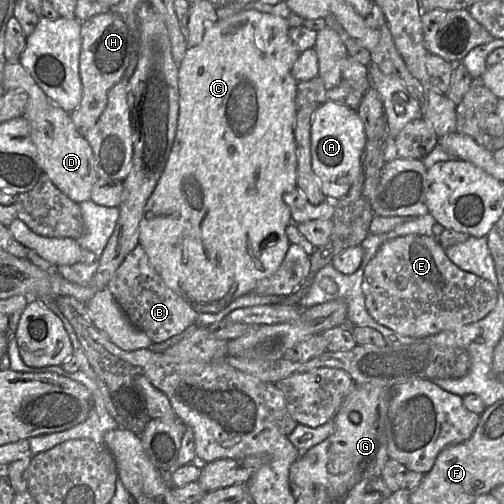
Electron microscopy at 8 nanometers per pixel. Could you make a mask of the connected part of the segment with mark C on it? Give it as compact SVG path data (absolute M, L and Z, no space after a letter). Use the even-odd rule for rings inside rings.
M254 9L241 10L207 28L202 41L189 47L178 65L179 114L176 136L165 169L143 209L139 244L164 283L198 313L217 313L237 298L252 292L259 280L277 271L291 244L286 227L292 223L292 216L283 195L297 188L298 156L294 130L298 111L298 81L292 75L292 68L300 53L289 36L289 28L286 18Z

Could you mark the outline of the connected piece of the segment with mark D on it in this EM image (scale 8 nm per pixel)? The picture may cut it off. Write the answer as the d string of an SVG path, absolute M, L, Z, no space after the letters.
M19 62L6 63L2 84L5 91L21 89L28 95L28 106L23 117L30 123L31 139L38 151L42 173L72 201L80 204L90 200L92 187L99 179L93 150L87 139L76 130L70 113L50 100Z

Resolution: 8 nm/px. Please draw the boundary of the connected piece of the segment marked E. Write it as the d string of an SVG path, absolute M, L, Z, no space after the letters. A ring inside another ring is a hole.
M409 234L384 242L365 267L361 288L365 297L367 312L376 322L392 329L396 333L414 338L427 337L443 330L453 330L463 325L481 320L492 311L497 302L497 292L488 280L479 277L474 273L460 269L447 257L445 250L442 248L436 237L420 234Z

